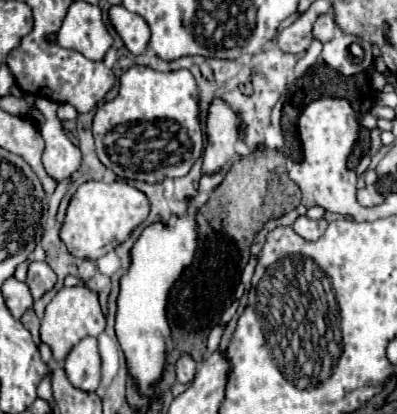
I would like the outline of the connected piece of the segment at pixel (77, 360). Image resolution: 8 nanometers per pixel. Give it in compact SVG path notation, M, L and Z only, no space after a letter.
M84 337L66 357L64 363L70 383L82 391L96 391L100 383L100 353L96 337Z

